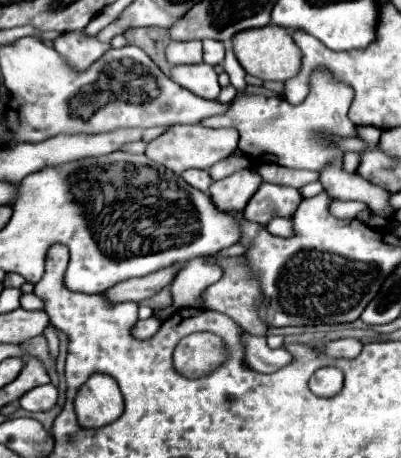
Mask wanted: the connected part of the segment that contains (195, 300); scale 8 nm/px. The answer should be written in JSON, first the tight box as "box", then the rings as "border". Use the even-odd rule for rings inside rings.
{"box":[170,259,222,309],"border":[[[202,259],[190,261],[172,281],[170,293],[172,293],[172,307],[174,309],[186,309],[186,307],[204,307],[202,293],[206,287],[222,279],[222,267],[220,265],[204,265]]]}

